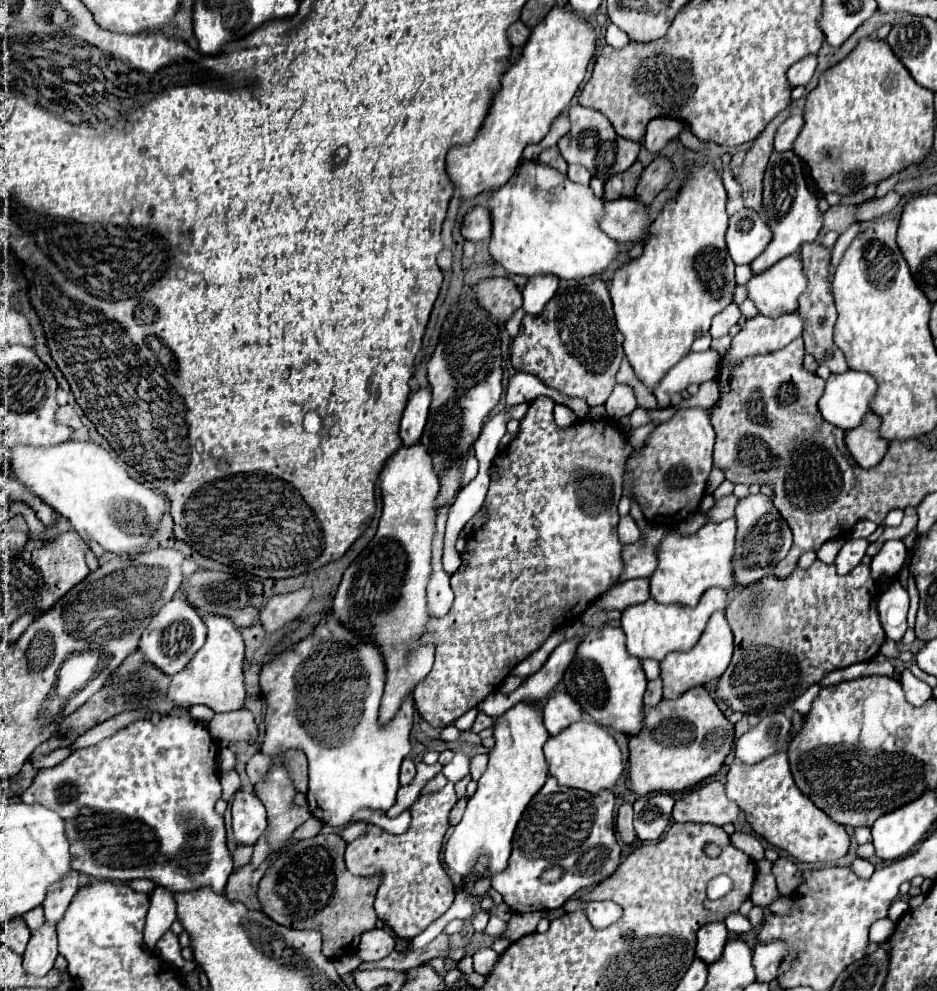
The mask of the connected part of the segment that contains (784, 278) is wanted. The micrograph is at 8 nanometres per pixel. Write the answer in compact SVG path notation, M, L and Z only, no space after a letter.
M790 256L790 258L782 258L778 264L774 264L764 274L752 276L746 288L748 288L748 298L756 304L760 314L768 318L780 318L780 314L792 314L798 310L796 302L800 294L806 290L806 286L808 286L808 278L804 278L804 268L802 268L800 258Z

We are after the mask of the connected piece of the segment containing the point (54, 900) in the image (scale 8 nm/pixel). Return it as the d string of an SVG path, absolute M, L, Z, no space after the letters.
M68 874L66 880L62 880L60 884L56 884L48 892L48 898L42 904L44 906L44 918L56 926L60 922L60 918L64 916L68 904L72 902L74 894L78 892L78 888L80 888L78 874Z

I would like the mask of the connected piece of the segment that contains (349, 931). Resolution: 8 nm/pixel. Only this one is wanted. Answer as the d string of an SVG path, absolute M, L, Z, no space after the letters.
M338 834L298 840L272 864L258 888L262 908L276 924L322 932L322 952L332 960L348 956L350 948L358 946L360 934L376 928L378 922L372 904L380 874L372 874L372 878L350 874L344 864L344 848L346 840Z

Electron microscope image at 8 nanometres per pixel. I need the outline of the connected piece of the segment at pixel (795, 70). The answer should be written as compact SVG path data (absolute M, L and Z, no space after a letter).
M810 54L810 56L804 56L800 62L792 64L792 68L788 70L788 82L790 86L806 86L810 82L810 78L814 76L814 70L816 70L816 56Z

